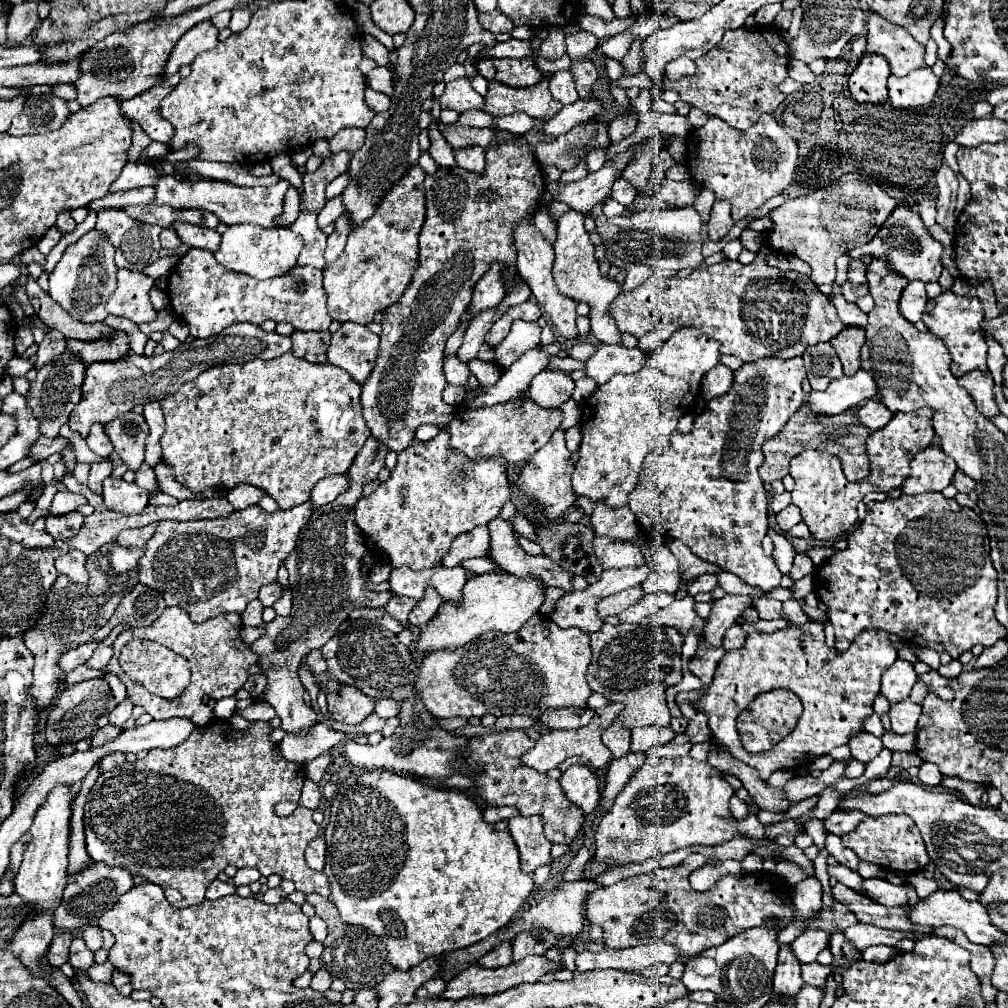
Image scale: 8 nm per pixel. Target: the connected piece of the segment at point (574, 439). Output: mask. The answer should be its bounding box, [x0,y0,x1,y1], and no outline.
[565,425,581,451]

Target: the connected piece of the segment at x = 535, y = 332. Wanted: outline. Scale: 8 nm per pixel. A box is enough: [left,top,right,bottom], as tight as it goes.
[495,321,541,369]

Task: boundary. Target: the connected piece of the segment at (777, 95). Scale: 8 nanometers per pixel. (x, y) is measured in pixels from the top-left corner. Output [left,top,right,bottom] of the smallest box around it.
[671,29,789,131]

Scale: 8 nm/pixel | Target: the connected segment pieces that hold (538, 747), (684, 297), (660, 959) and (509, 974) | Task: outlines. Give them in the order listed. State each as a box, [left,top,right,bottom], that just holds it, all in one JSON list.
[[521,703,623,775],[609,253,845,363],[575,943,679,973],[441,955,557,1001]]

